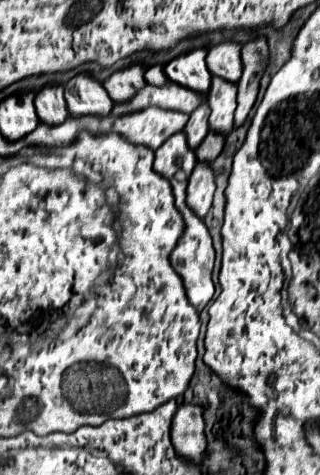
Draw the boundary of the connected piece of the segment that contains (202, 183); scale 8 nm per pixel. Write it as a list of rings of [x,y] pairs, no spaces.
[[[196,165],[192,175],[188,177],[186,203],[200,219],[204,219],[208,209],[212,207],[212,195],[214,195],[212,181],[214,181],[214,175],[210,165]]]

